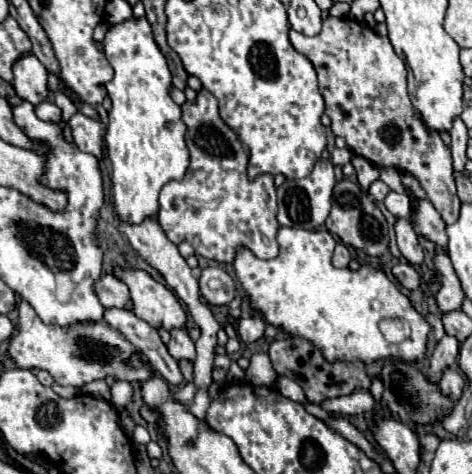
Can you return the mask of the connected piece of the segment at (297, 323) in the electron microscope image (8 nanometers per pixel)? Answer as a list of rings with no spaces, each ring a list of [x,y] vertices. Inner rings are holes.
[[[281,228],[277,240],[281,246],[277,258],[261,260],[251,250],[241,248],[233,262],[243,290],[269,324],[293,336],[307,338],[329,362],[375,362],[389,356],[413,362],[423,358],[431,326],[413,310],[411,302],[381,270],[371,266],[363,266],[355,272],[349,268],[335,268],[331,264],[331,254],[337,242],[325,228]],[[381,320],[403,320],[411,328],[407,340],[397,344],[385,340],[379,330]]]

